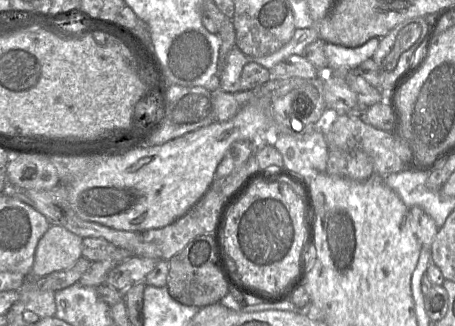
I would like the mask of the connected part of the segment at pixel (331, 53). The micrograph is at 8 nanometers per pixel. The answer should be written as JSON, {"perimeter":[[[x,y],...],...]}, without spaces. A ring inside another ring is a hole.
{"perimeter":[[[374,37],[356,48],[326,42],[324,52],[328,60],[328,67],[336,72],[350,72],[365,60],[373,57],[379,42],[380,38]]]}

